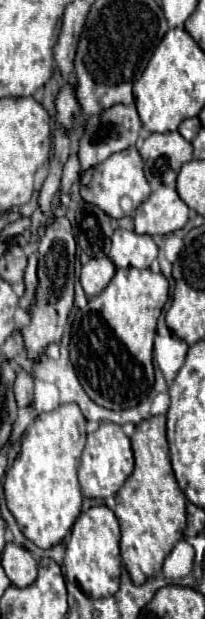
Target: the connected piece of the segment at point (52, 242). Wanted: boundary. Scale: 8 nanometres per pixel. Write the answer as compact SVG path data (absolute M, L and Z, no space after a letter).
M68 217L54 219L52 225L46 227L38 243L38 279L40 287L36 291L36 305L30 313L30 327L22 329L28 355L36 361L48 343L58 341L62 337L68 313L74 305L74 255L76 255L76 241L72 233L72 225Z

